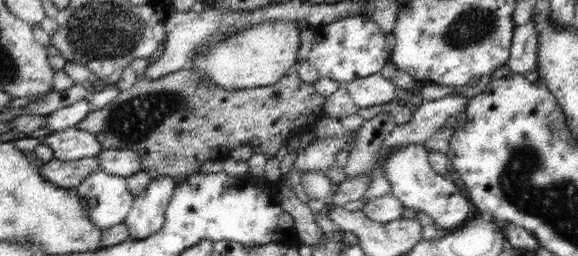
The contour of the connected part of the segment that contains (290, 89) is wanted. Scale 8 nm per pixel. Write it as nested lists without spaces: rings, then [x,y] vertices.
[[[184,68],[182,70],[177,70],[171,72],[170,74],[165,74],[157,79],[136,79],[132,87],[120,91],[118,96],[110,101],[103,108],[97,109],[90,112],[86,118],[79,122],[78,126],[82,130],[86,130],[96,135],[98,142],[102,145],[102,148],[117,148],[120,150],[134,150],[140,153],[142,159],[142,170],[146,171],[150,175],[151,179],[162,178],[162,176],[169,176],[173,178],[176,183],[181,183],[186,180],[191,174],[200,172],[200,166],[204,164],[207,160],[225,160],[231,157],[230,151],[236,146],[248,145],[252,147],[254,153],[265,154],[267,158],[273,158],[280,146],[286,143],[295,135],[300,135],[304,132],[310,132],[313,130],[316,122],[323,118],[326,118],[326,113],[324,112],[324,101],[327,98],[318,94],[315,91],[313,84],[308,84],[304,82],[298,73],[290,71],[286,76],[282,76],[278,82],[270,84],[270,86],[263,86],[260,88],[249,88],[249,89],[236,89],[236,90],[226,90],[212,81],[202,81],[200,73],[198,71],[192,71],[190,68]]]

